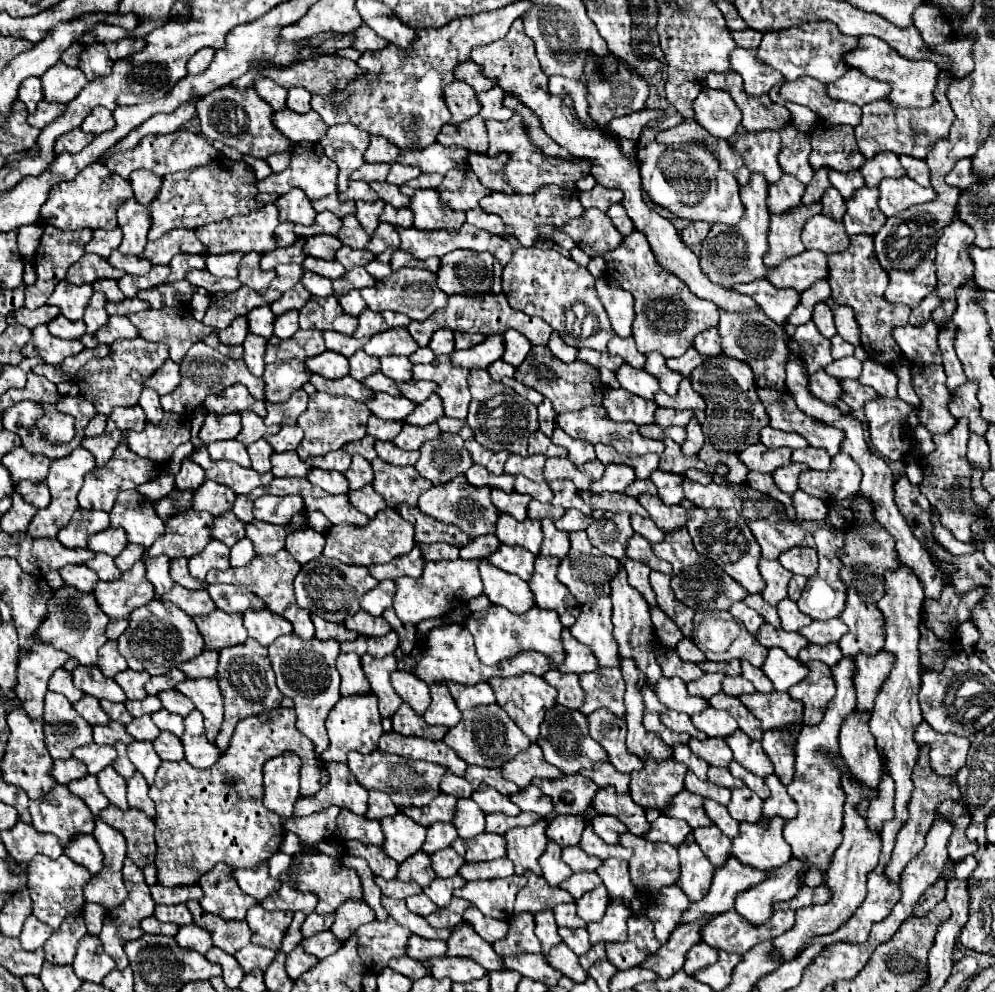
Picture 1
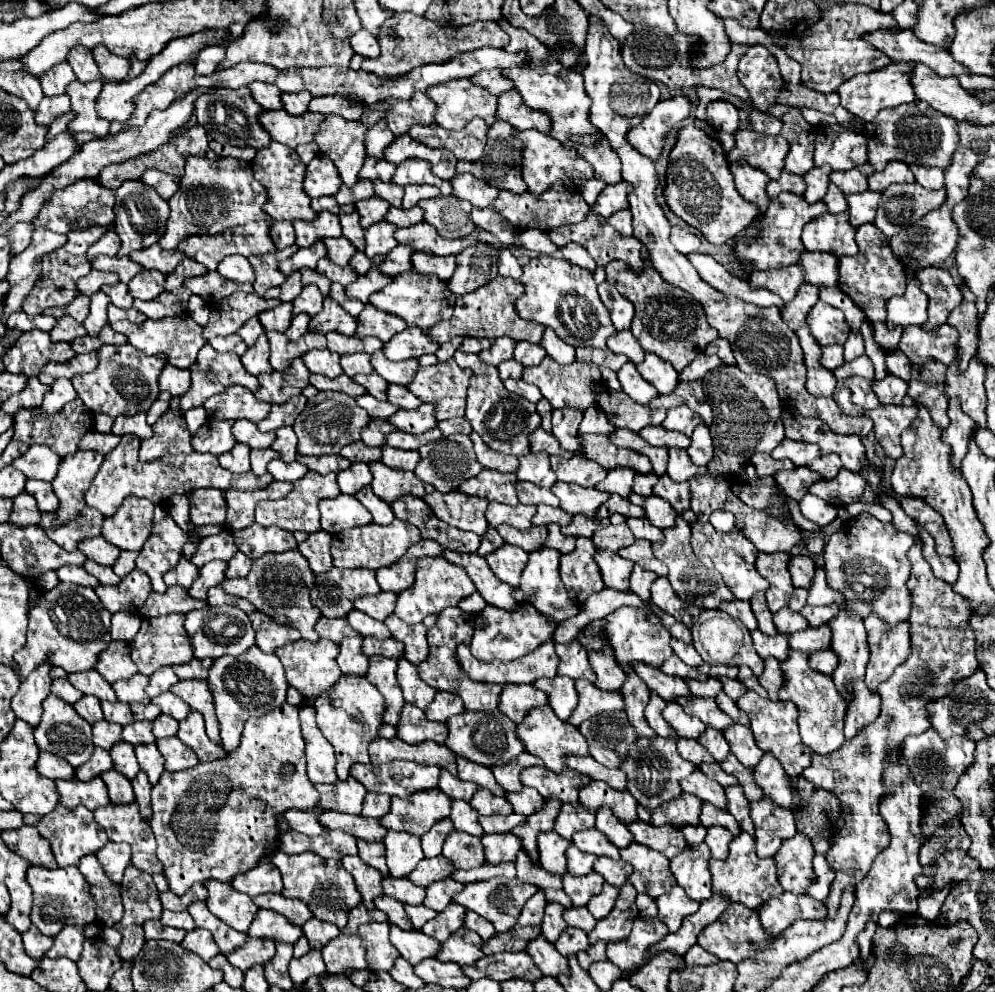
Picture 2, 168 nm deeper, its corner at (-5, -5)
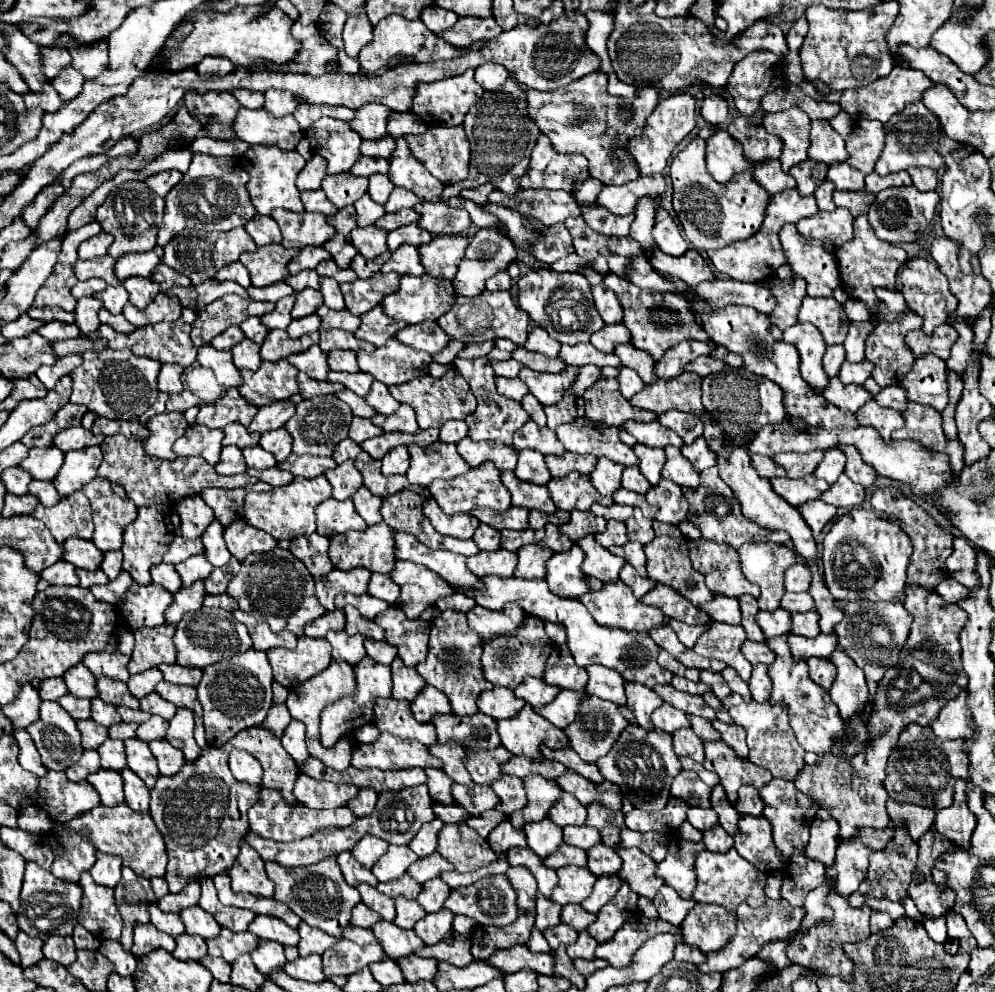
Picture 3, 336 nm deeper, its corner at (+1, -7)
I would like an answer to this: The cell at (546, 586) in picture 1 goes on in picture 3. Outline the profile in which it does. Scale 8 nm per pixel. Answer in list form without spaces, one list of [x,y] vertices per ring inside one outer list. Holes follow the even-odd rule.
[[[525,545],[517,551],[519,563],[515,569],[515,577],[545,577],[545,563],[553,555],[551,549],[541,545]]]

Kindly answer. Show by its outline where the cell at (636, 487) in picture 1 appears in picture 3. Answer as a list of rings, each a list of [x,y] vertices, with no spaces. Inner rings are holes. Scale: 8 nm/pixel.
[[[631,465],[631,467],[627,467],[627,469],[623,471],[623,481],[621,481],[621,485],[623,485],[625,489],[635,491],[635,493],[641,493],[641,495],[645,495],[645,493],[651,489],[651,483],[639,473],[639,467],[637,467],[637,465]]]

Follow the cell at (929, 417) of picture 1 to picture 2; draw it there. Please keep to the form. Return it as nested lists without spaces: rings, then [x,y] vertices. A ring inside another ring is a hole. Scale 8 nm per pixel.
[[[929,361],[921,367],[913,367],[913,377],[909,383],[907,395],[921,405],[925,405],[931,413],[935,425],[949,427],[947,415],[947,397],[945,397],[945,371],[947,367],[937,361]],[[917,383],[917,385],[913,385]]]

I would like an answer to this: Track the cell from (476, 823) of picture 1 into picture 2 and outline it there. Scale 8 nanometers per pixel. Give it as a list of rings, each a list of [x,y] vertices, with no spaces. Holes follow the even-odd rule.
[[[453,801],[451,821],[453,821],[457,831],[465,831],[465,833],[475,835],[475,837],[483,835],[483,829],[481,829],[481,823],[479,823],[479,813],[469,803]]]

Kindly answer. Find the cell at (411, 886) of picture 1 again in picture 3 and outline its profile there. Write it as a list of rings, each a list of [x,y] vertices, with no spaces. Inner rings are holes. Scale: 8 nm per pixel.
[[[407,873],[401,875],[399,879],[391,879],[387,883],[379,883],[377,889],[381,893],[385,893],[387,897],[397,897],[397,895],[403,895],[407,899],[415,899],[421,891],[421,883],[417,883],[415,879],[411,879]]]

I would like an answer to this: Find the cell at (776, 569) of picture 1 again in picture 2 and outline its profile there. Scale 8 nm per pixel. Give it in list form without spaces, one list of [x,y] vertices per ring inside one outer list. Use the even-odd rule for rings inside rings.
[[[765,553],[757,555],[757,571],[771,585],[765,593],[771,613],[777,613],[779,609],[787,607],[791,593],[795,591],[791,583],[791,575],[787,571],[787,561],[789,561],[789,555],[765,555]]]

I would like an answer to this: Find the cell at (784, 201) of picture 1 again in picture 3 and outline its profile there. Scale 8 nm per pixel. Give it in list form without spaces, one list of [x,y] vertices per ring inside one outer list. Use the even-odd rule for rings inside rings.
[[[771,159],[771,161],[763,161],[763,163],[755,165],[755,171],[753,173],[755,173],[757,183],[761,187],[765,187],[771,195],[773,193],[779,193],[783,189],[795,187],[795,179],[781,169],[779,159]]]

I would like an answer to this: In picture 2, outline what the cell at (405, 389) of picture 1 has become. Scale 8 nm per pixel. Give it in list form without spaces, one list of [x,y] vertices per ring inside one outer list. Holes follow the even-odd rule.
[[[389,385],[389,391],[387,391],[387,401],[401,407],[401,409],[417,409],[421,407],[421,399],[417,399],[417,395],[413,395],[407,387],[397,387],[397,385]]]

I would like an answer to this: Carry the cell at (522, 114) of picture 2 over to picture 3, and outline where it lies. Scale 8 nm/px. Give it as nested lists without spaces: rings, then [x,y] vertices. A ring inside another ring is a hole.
[[[595,71],[563,89],[541,93],[529,91],[529,113],[531,119],[539,125],[541,133],[551,139],[551,145],[557,153],[581,153],[589,159],[591,177],[599,179],[605,185],[625,185],[629,181],[639,179],[639,167],[631,153],[627,151],[629,139],[643,133],[647,117],[659,103],[659,93],[653,87],[637,89],[637,99],[633,103],[625,103],[619,97],[607,93],[607,73]],[[619,109],[631,109],[629,117],[621,117]],[[611,155],[621,161],[621,167],[611,163]]]

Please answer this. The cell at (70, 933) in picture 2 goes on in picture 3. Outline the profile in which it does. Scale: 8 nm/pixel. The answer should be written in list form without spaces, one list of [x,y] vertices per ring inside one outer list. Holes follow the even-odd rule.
[[[49,937],[43,943],[43,953],[47,959],[69,967],[75,961],[77,949],[71,937]]]

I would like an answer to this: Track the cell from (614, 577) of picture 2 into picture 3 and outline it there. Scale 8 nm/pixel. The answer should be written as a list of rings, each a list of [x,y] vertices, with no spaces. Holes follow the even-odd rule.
[[[593,535],[581,537],[575,541],[575,545],[579,545],[585,553],[585,561],[581,565],[583,573],[597,577],[601,581],[615,581],[619,577],[619,569],[625,565],[623,557],[611,555],[605,547],[601,547]]]

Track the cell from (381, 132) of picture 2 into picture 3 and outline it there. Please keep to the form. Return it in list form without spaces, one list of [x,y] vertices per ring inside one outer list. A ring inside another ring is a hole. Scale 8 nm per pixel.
[[[363,105],[355,111],[355,119],[349,121],[349,125],[361,139],[379,139],[387,135],[389,113],[391,109],[385,105]]]

